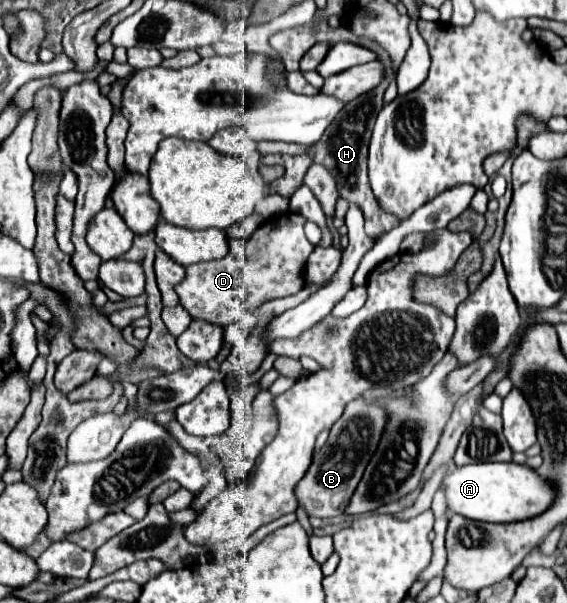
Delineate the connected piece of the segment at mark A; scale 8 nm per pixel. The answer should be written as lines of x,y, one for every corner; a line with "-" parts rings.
473,463
457,467
453,473
445,475
443,479
447,509
451,513
463,515
473,521
489,521
489,523
509,523
519,519
529,519
529,515
539,515
539,511
545,511
551,505
551,491
547,491
547,483
535,475
533,469
527,469
527,465
517,463

